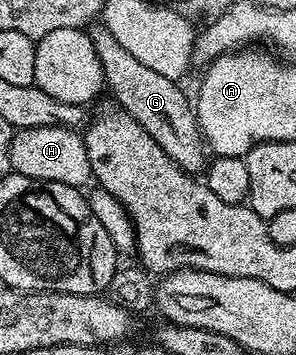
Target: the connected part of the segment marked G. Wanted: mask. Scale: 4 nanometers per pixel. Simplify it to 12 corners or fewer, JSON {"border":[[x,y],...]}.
{"border":[[103,25],[94,53],[117,104],[189,173],[206,167],[181,84],[126,53]]}

